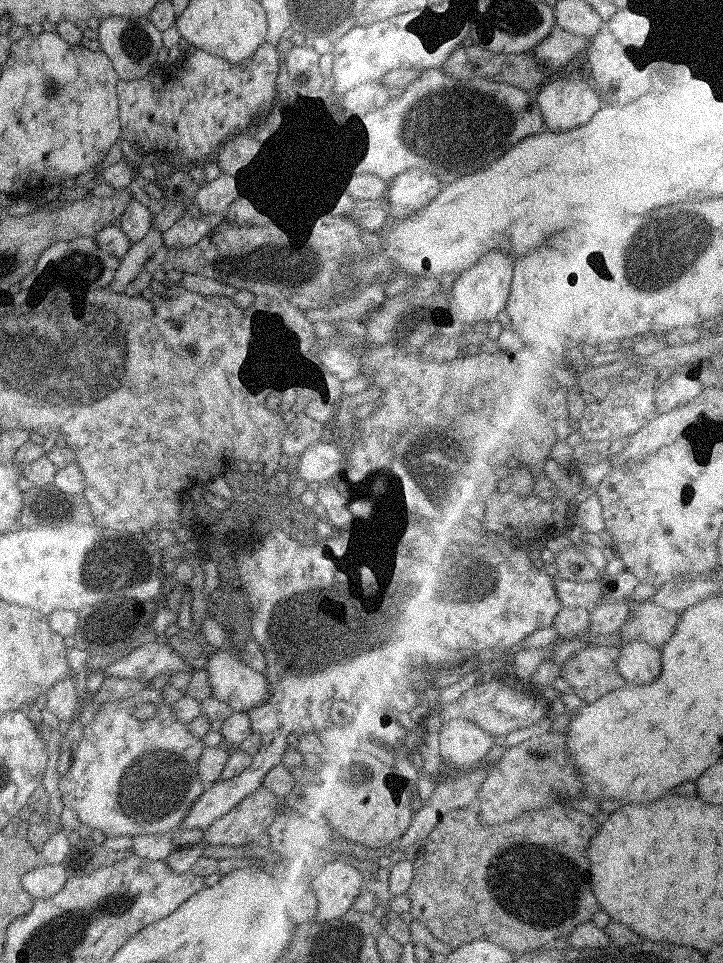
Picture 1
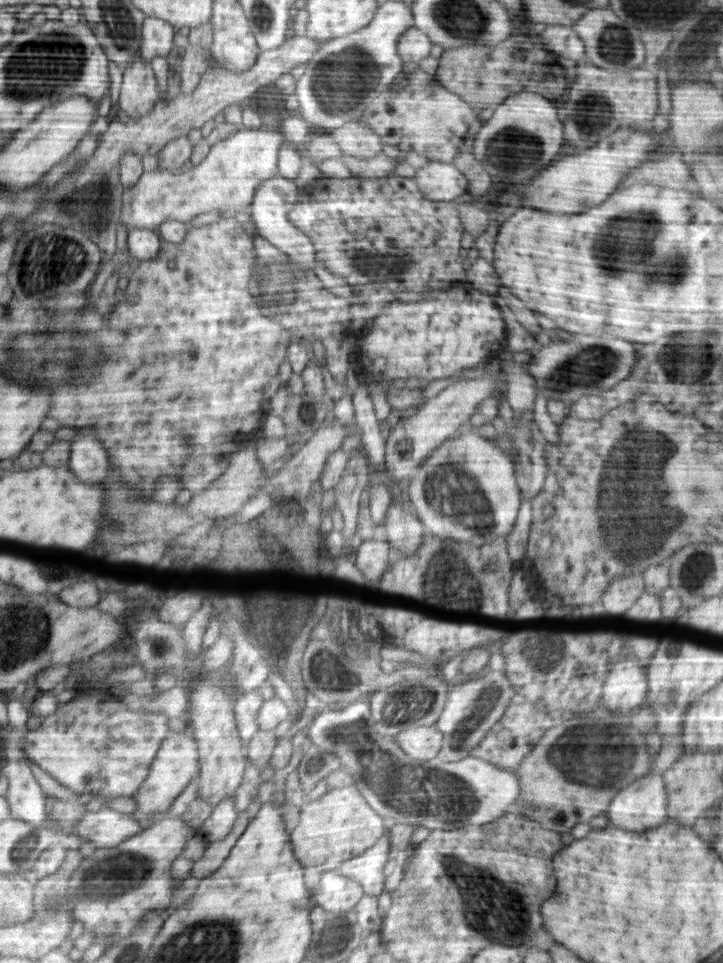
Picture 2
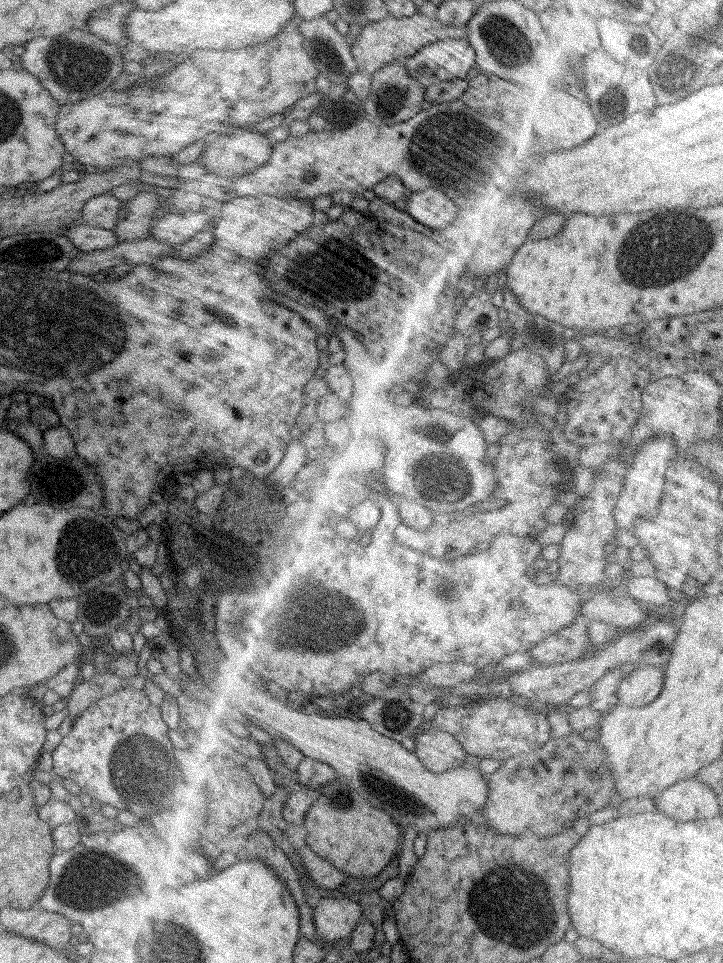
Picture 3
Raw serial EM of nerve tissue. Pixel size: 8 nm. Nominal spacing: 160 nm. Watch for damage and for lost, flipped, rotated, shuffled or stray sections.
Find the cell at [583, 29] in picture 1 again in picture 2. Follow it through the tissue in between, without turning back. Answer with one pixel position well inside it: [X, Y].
[564, 42]

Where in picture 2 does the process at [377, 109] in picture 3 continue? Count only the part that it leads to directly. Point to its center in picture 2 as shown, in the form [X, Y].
[343, 76]

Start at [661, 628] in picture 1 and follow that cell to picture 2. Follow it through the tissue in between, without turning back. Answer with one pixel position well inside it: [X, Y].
[475, 704]

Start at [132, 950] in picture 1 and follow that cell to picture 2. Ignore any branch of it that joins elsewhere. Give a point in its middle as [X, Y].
[232, 951]

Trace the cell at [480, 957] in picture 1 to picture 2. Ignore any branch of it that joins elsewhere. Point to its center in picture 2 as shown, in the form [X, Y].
[497, 960]

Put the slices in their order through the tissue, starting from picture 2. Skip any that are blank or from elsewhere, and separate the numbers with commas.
2, 3, 1

